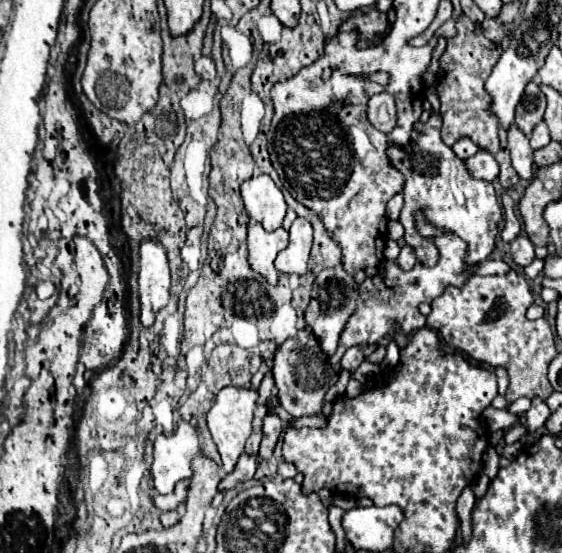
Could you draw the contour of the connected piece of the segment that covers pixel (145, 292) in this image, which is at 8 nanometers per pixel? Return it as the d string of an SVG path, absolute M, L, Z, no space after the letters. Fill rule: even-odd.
M142 241L140 245L140 303L142 325L150 327L156 313L170 299L170 271L166 251L158 241Z

